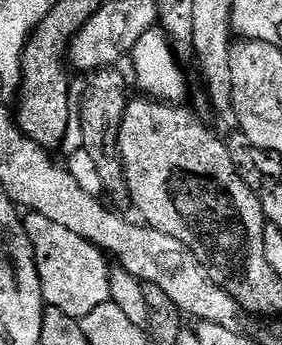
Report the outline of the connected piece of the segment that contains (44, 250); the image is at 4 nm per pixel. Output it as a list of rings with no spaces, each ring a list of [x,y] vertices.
[[[34,212],[23,218],[23,227],[33,244],[43,301],[47,306],[65,312],[65,316],[81,320],[89,316],[93,308],[101,308],[101,304],[111,301],[112,267],[107,266],[109,258],[104,251],[77,236],[77,232],[69,232],[69,228]]]

